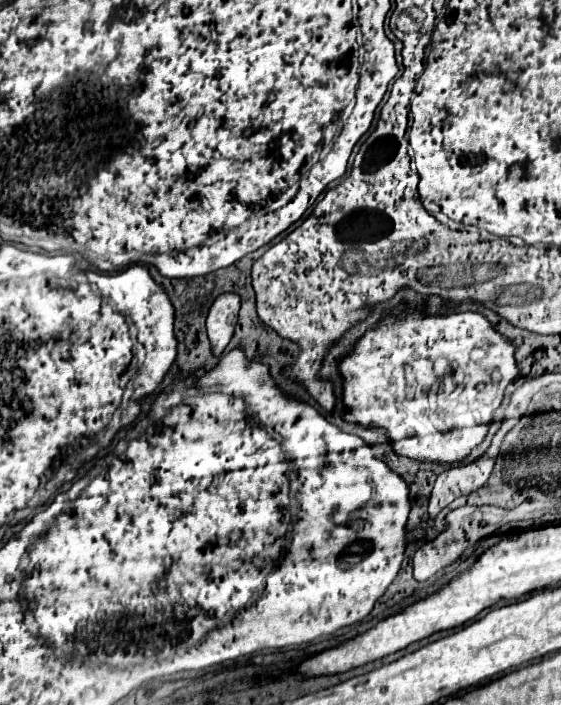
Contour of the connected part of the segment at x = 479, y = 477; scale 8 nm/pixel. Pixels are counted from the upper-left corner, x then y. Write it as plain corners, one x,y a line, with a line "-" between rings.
486,451
482,457
478,457
472,463
462,463
458,467
450,467
448,471
442,471
432,489
430,507
428,507
430,517
436,517
456,497
480,489
488,481
496,457
498,451

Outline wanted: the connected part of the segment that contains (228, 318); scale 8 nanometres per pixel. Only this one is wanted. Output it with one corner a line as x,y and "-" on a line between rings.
222,293
214,299
206,319
206,329
214,355
220,355
228,345
228,341
232,339
234,325
238,321
238,309
240,309
238,293

